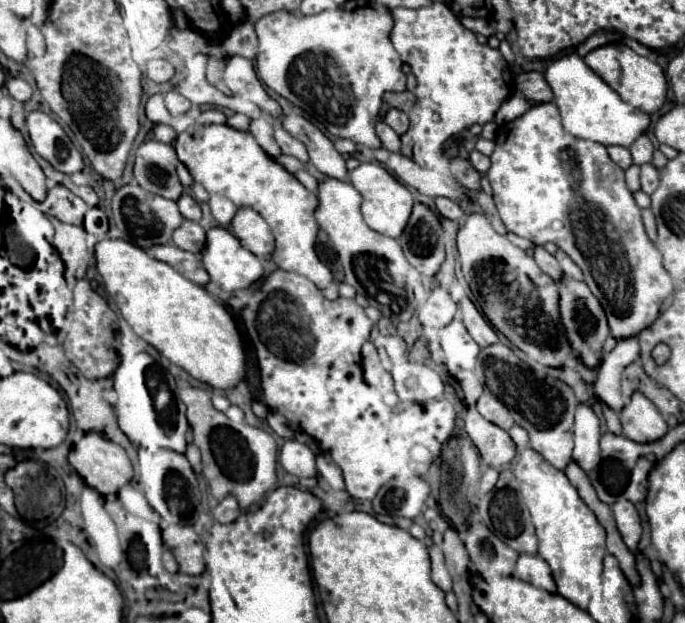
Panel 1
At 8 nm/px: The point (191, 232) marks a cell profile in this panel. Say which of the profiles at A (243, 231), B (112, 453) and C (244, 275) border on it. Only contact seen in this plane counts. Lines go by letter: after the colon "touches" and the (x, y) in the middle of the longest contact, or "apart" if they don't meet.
A: apart
B: apart
C: touches (204, 241)

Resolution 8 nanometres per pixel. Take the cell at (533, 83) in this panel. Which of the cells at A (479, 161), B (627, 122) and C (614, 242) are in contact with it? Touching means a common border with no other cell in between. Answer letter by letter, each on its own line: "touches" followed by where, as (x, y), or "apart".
A: apart
B: touches (549, 85)
C: touches (542, 102)

